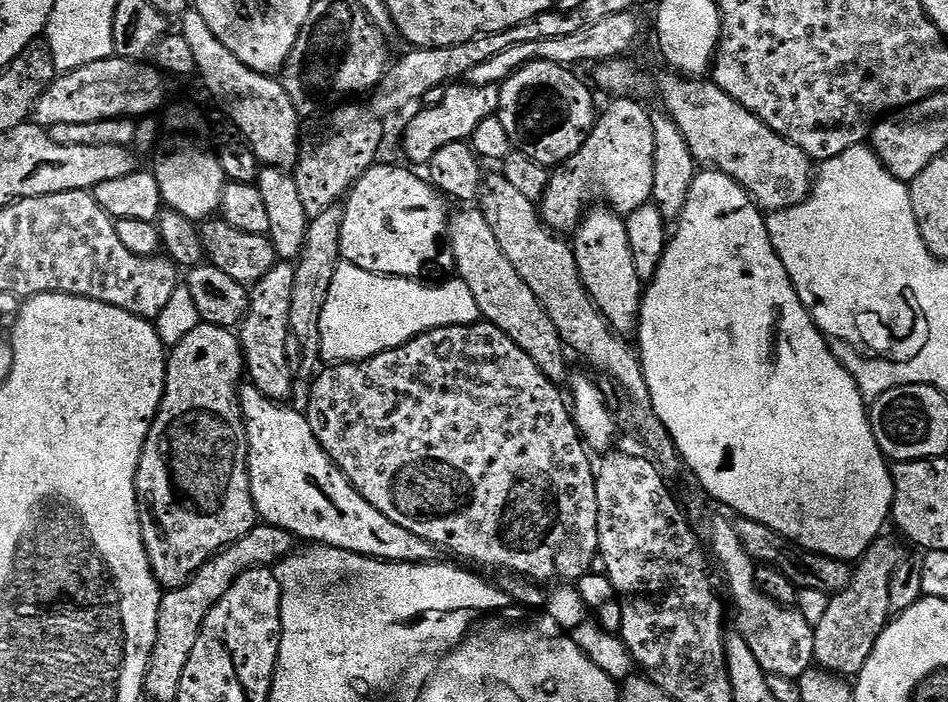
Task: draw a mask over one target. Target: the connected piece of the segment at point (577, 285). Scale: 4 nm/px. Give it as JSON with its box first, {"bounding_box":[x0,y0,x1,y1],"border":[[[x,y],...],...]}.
{"bounding_box":[478,174,678,469],"border":[[[502,174],[485,175],[484,183],[480,186],[478,207],[486,222],[490,222],[490,230],[494,230],[494,238],[498,238],[502,254],[506,254],[510,266],[518,270],[518,278],[522,278],[522,282],[534,290],[534,298],[538,298],[542,310],[546,310],[550,322],[554,322],[565,345],[573,353],[576,351],[578,355],[585,356],[598,371],[605,372],[624,391],[625,398],[636,407],[636,420],[640,423],[644,442],[649,448],[647,451],[665,469],[678,464],[676,443],[652,409],[650,390],[646,386],[646,374],[640,365],[637,349],[633,345],[631,348],[629,341],[621,338],[609,326],[608,320],[590,298],[578,274],[573,245],[569,241],[567,244],[563,235],[553,232],[545,224],[537,201],[525,198],[518,190],[514,190],[514,186],[510,186]]]}

